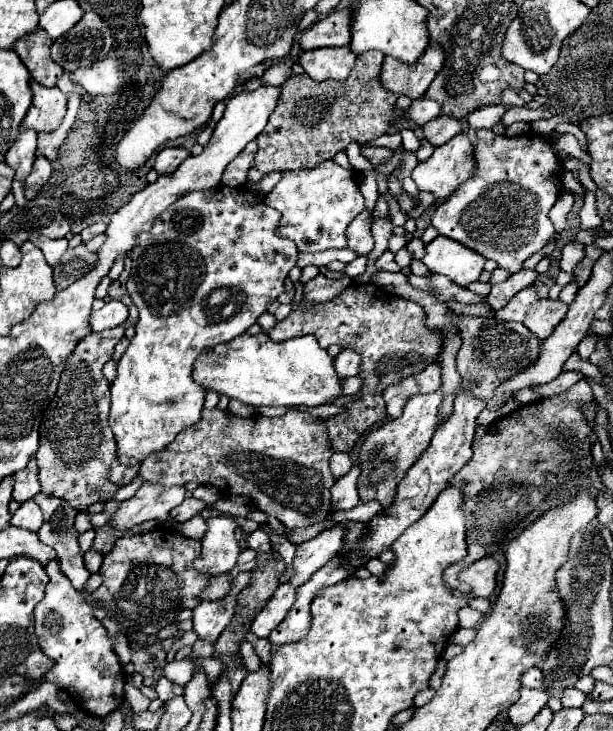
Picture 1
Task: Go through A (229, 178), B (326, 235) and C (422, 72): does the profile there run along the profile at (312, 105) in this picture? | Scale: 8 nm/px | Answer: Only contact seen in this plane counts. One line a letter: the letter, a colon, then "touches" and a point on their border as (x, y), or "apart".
A: touches (255, 153)
B: touches (309, 167)
C: touches (380, 79)

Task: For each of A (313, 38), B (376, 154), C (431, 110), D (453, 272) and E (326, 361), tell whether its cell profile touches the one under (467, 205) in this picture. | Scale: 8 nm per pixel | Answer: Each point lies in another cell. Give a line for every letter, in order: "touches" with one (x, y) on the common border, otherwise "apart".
A: apart
B: apart
C: apart
D: touches (463, 245)
E: apart

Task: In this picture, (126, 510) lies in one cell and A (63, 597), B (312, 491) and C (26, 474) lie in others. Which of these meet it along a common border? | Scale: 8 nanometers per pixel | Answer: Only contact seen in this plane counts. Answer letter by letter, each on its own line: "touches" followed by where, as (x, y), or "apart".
A: apart
B: touches (164, 484)
C: apart

